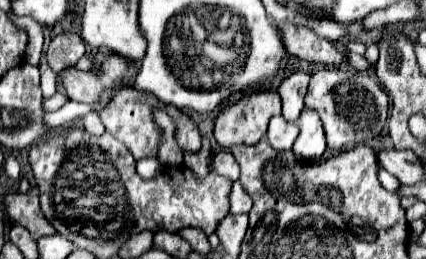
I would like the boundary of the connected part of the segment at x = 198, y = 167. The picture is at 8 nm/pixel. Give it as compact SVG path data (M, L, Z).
M201 136L201 148L199 148L197 152L183 152L183 156L185 156L185 166L189 166L195 174L205 176L205 174L207 174L209 152L211 152L211 144L209 144L207 136Z

